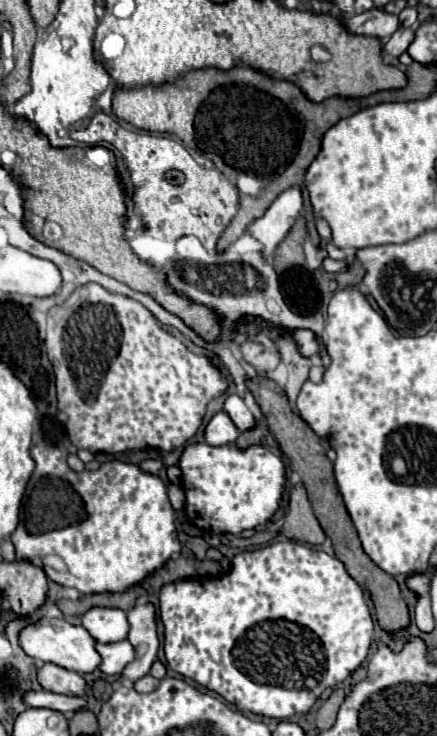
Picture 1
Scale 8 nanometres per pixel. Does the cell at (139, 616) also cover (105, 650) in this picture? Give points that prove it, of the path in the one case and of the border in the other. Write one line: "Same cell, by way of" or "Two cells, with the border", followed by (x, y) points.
Two cells, with the border (119, 675), (135, 659), (136, 656), (133, 645), (129, 642), (129, 639), (127, 639)

